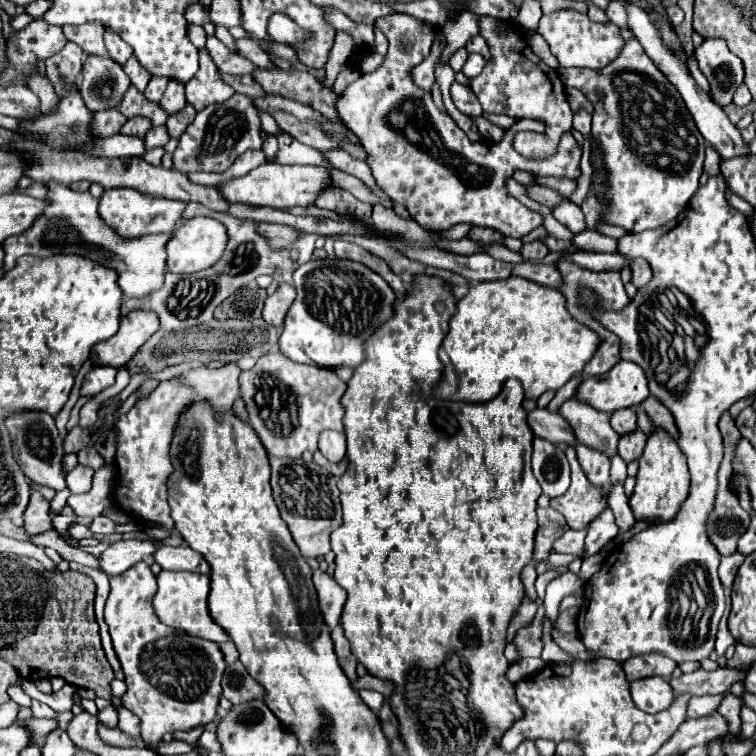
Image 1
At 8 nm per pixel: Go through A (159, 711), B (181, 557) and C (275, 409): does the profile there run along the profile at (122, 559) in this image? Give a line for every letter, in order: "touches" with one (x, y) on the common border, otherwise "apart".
A: touches (130, 567)
B: touches (154, 552)
C: apart

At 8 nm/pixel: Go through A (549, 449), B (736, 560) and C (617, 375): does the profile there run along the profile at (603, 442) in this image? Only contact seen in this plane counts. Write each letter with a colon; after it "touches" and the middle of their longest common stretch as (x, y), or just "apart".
A: apart
B: apart
C: touches (591, 405)

